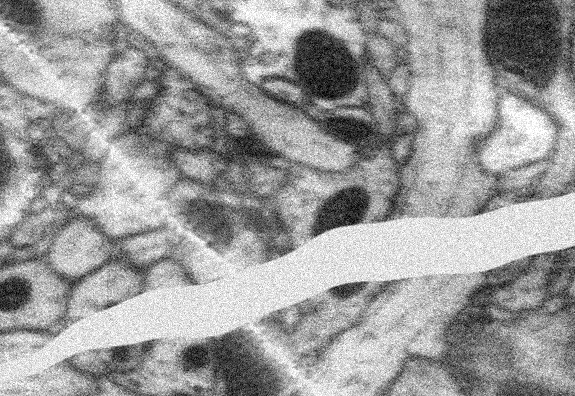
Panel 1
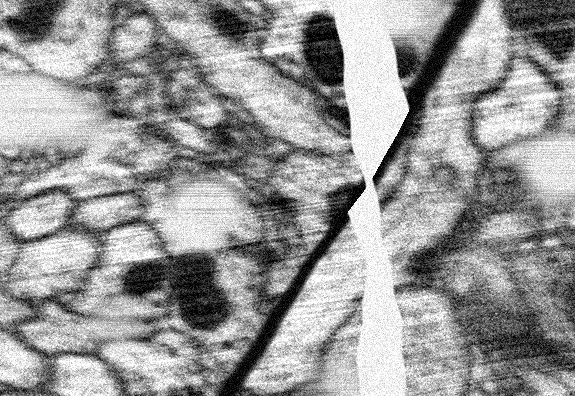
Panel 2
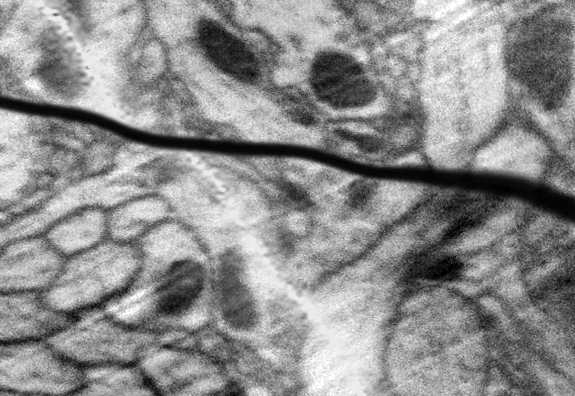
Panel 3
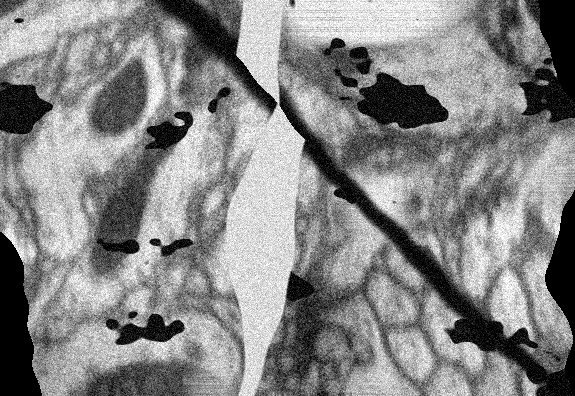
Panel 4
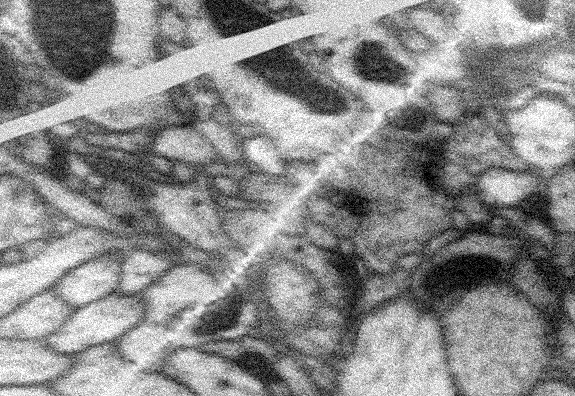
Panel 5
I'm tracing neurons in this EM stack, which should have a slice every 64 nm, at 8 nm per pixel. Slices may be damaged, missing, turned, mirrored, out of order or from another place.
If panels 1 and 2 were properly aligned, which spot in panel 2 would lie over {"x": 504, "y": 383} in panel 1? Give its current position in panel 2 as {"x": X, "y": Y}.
{"x": 496, "y": 313}

